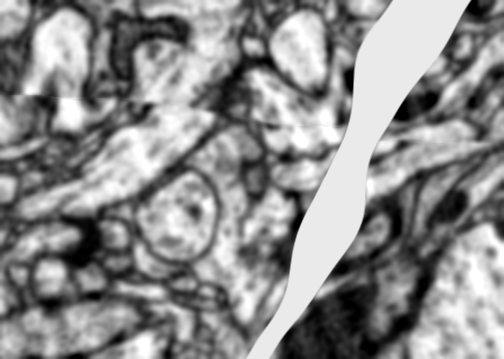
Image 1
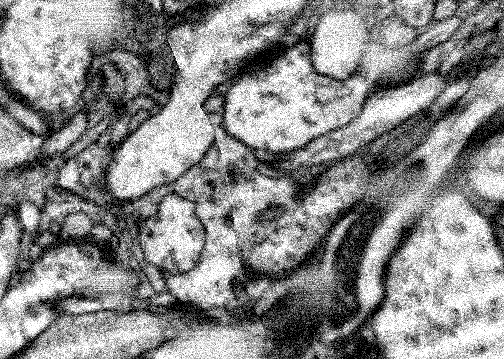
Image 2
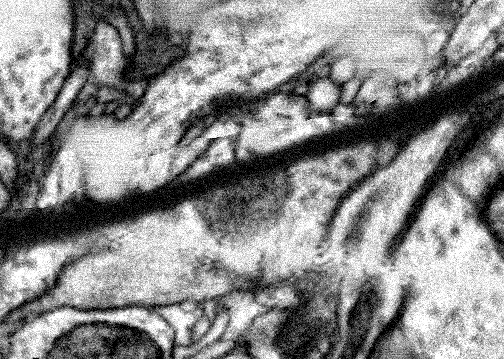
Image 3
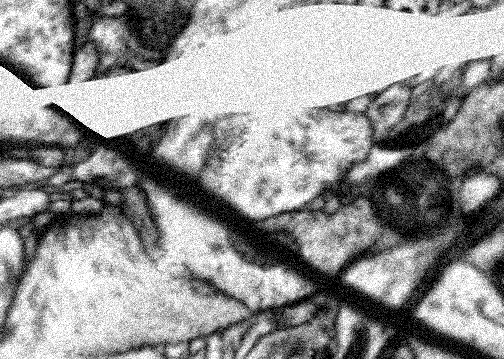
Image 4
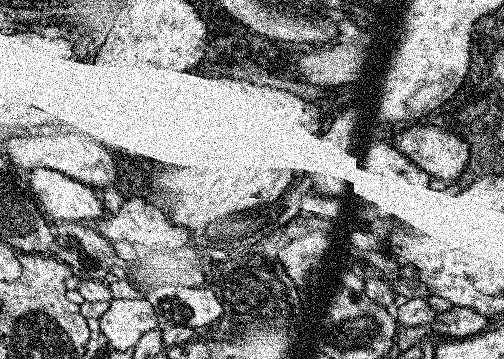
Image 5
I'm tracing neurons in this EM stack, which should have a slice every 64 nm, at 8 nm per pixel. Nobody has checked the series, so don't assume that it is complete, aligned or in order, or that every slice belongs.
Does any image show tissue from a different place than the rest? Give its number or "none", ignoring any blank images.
5

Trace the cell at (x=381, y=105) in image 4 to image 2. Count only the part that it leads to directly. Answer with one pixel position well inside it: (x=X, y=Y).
(x=395, y=35)

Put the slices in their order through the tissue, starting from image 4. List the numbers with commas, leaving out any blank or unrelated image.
4, 3, 2, 1

